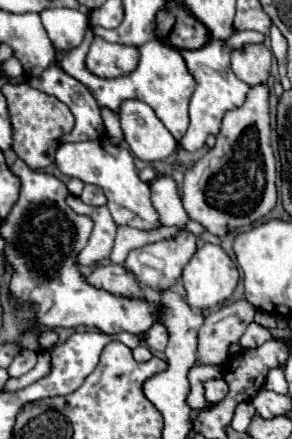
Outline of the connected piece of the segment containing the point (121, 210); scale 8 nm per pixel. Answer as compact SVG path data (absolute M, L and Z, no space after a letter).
M74 142L60 144L56 150L56 166L70 178L78 178L86 184L96 184L108 198L108 210L118 226L132 226L140 230L160 228L158 214L150 202L150 188L138 178L134 168L134 156L124 146L112 146L110 142Z

